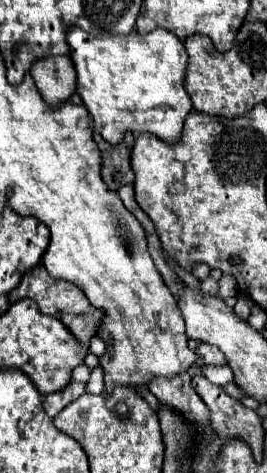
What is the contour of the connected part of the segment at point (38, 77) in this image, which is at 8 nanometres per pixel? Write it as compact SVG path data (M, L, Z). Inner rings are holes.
M52 55L38 59L30 69L36 87L50 105L58 105L70 99L76 89L76 71L68 55Z

